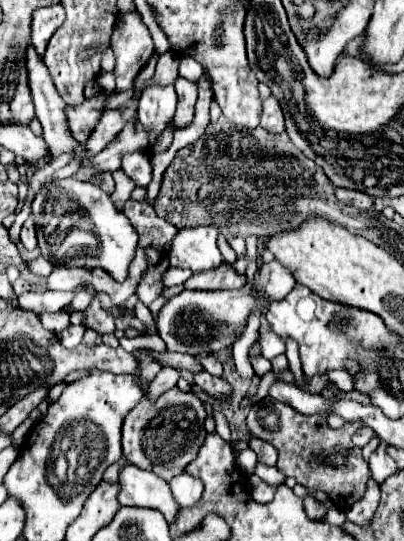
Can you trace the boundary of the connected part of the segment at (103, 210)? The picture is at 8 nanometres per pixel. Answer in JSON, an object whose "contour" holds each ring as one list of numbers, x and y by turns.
{"contour":[[66,178,56,182,54,186,54,194,58,198,64,200,72,200,80,210,84,210,92,222,94,222,94,234,98,238,98,254,96,256,84,256,84,258,76,258,72,262,68,262,68,266,88,266,88,268,102,268,104,272,108,272,116,282,124,282,128,276,128,266,134,260,134,252,138,246,138,232,130,226,130,220,116,210,116,206,112,204,110,196,104,194,98,186,94,184,84,184,78,182,74,178]]}

